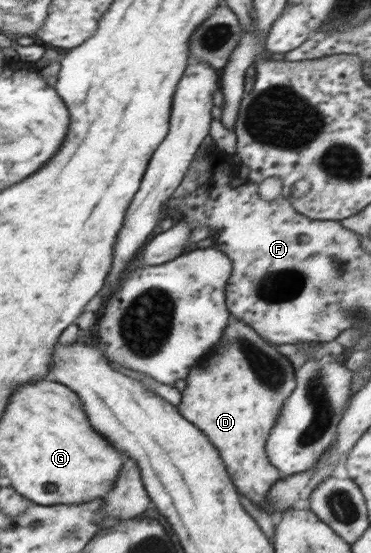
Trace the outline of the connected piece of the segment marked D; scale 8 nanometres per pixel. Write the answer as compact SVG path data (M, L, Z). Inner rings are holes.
M231 316L217 351L201 367L191 369L185 380L187 387L181 392L181 404L176 407L217 447L239 493L268 514L275 513L268 503L268 489L283 476L268 460L265 439L277 421L281 405L295 390L297 369L291 358L280 354L275 347L245 322Z

